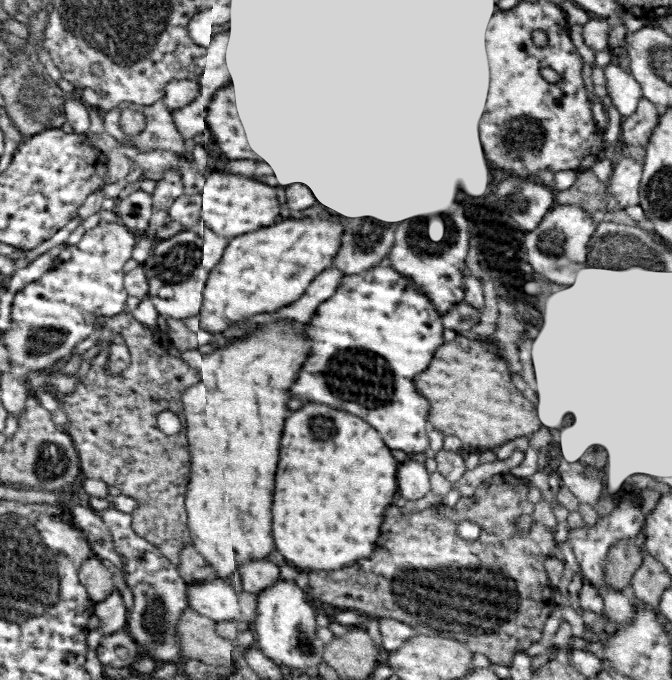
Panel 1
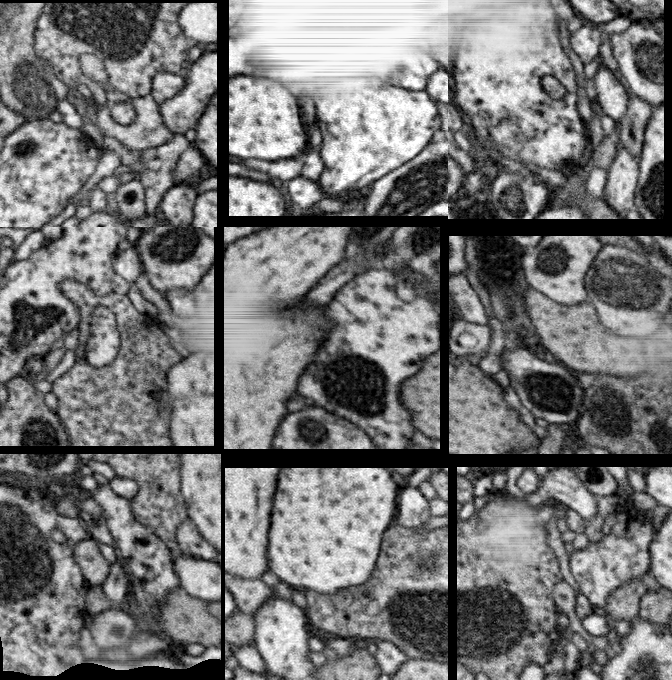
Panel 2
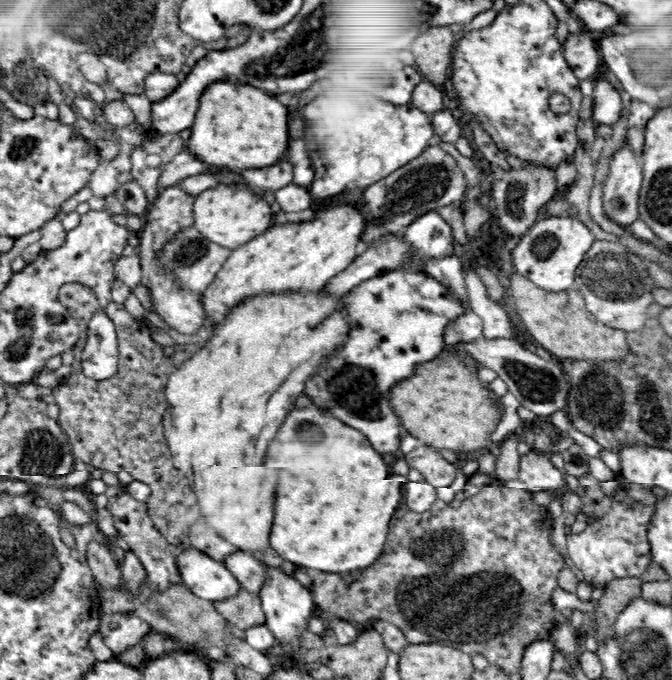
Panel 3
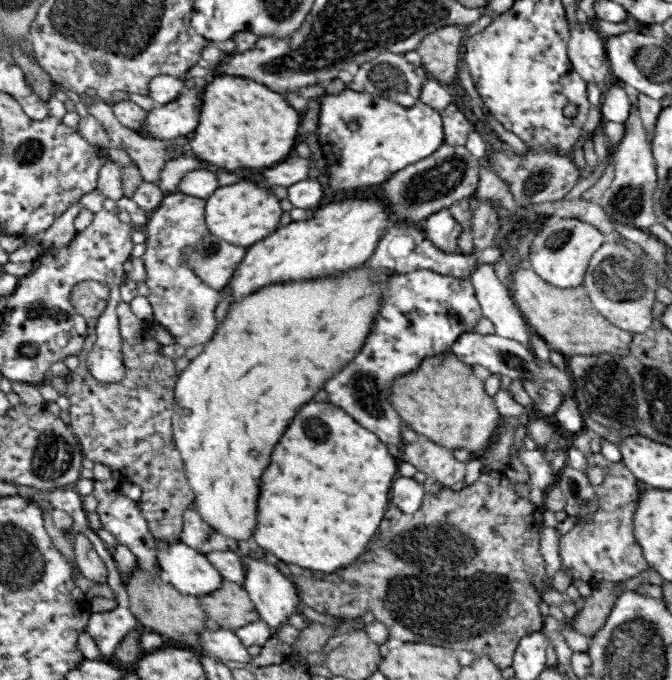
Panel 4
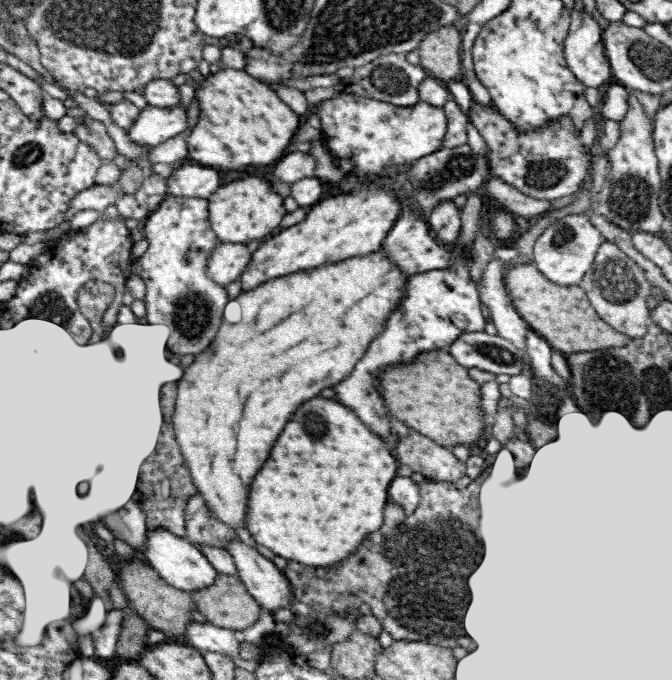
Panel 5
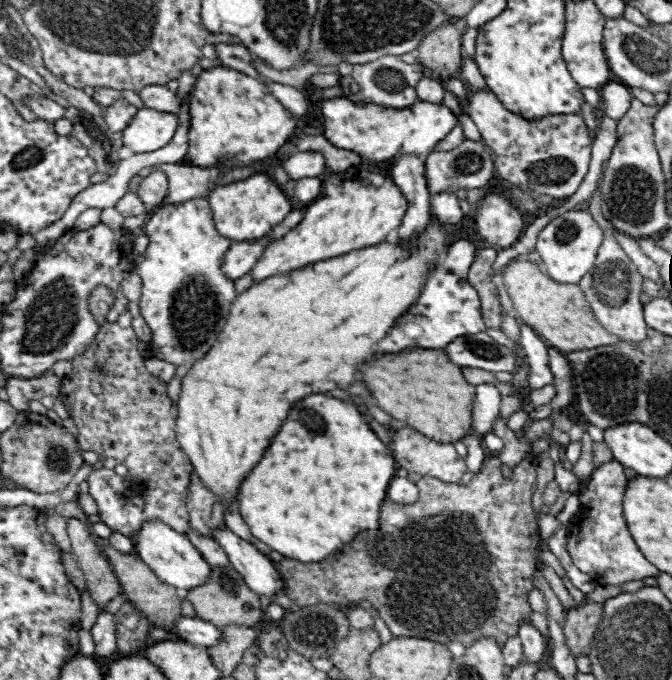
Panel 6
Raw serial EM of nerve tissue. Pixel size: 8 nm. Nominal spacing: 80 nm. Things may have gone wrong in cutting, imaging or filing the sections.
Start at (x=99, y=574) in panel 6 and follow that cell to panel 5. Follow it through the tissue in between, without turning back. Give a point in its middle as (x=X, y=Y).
(x=93, y=565)

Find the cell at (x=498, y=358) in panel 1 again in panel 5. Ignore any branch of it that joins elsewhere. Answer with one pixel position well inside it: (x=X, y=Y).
(x=434, y=395)

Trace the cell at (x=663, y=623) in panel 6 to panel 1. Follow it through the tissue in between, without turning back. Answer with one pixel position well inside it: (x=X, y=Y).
(x=643, y=650)

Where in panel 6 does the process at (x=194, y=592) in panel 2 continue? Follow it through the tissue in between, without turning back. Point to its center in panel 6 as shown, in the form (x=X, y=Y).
(x=175, y=561)

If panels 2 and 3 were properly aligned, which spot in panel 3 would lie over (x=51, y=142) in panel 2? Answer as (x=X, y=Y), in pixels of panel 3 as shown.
(x=49, y=139)

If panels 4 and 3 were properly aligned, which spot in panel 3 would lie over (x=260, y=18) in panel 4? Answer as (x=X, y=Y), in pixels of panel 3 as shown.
(x=251, y=18)

